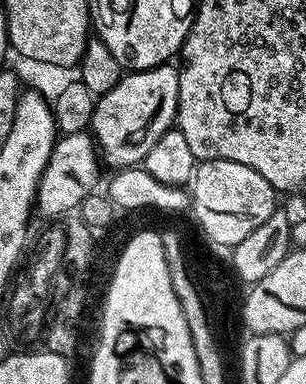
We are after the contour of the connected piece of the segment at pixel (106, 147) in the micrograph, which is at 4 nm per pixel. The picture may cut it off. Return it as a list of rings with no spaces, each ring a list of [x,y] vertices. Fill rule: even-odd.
[[[174,64],[124,72],[120,81],[96,100],[89,126],[102,164],[112,165],[115,171],[138,166],[153,143],[176,124],[178,111],[179,71]]]

